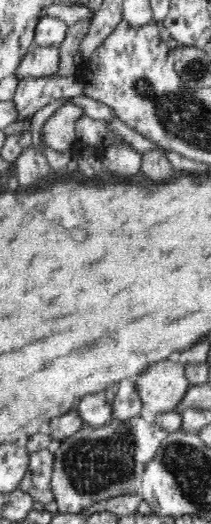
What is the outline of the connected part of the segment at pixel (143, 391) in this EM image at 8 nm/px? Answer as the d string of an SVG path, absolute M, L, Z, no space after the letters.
M176 358L163 360L133 380L142 408L153 414L174 410L191 386L184 374L184 365Z

